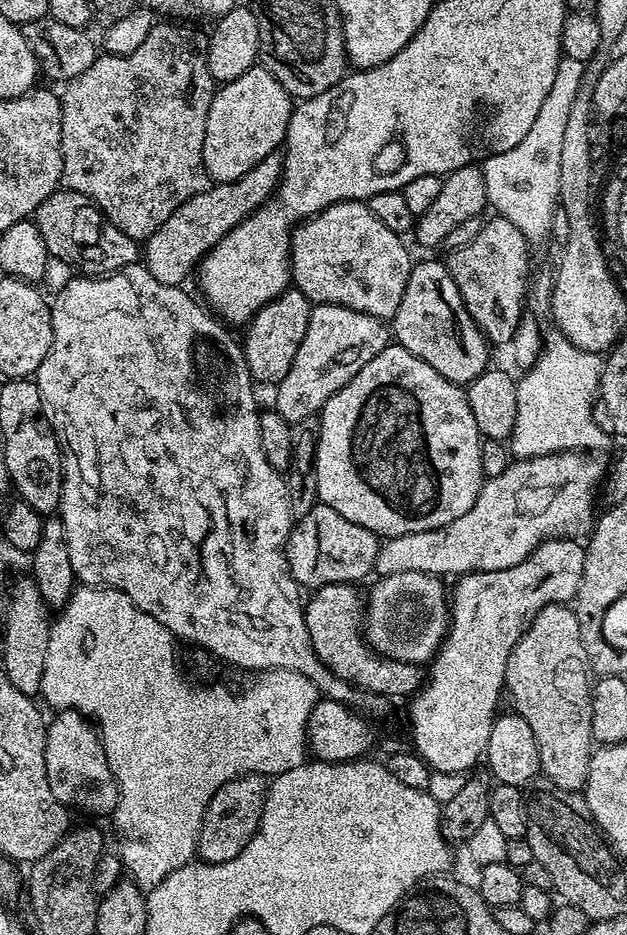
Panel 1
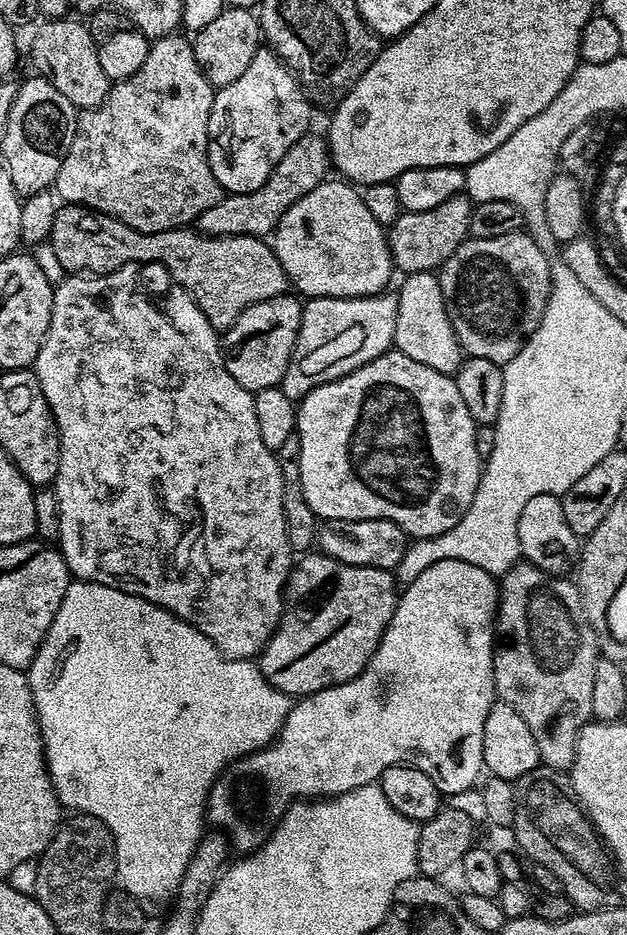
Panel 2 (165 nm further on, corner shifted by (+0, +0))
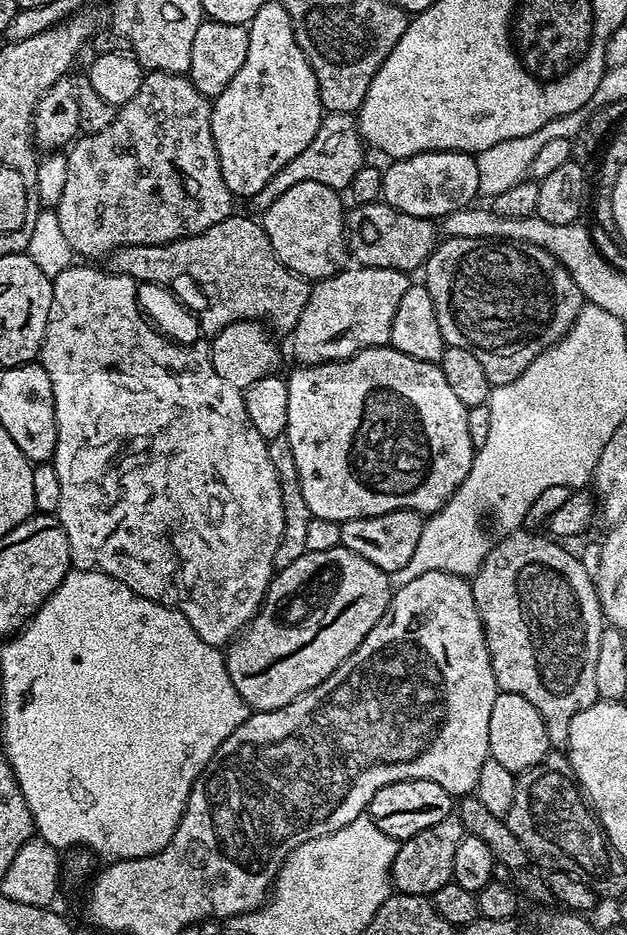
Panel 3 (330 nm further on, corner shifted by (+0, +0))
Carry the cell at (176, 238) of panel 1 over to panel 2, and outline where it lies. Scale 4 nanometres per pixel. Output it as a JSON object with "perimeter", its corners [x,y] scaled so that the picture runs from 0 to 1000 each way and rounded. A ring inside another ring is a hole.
{"perimeter":[[[486,143],[450,165],[450,169],[437,178],[431,190],[411,203],[394,205],[384,210],[375,207],[359,209],[335,225],[321,229],[316,244],[327,252],[413,252],[426,253],[439,245],[440,239],[494,203],[515,197],[526,184],[526,168],[523,165],[523,151],[515,144],[498,145]]]}

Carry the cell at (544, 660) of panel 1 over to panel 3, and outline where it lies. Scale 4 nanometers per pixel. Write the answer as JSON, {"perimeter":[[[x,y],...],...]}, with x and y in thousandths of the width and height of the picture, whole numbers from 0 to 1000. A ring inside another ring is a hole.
{"perimeter":[[[836,568],[799,572],[799,578],[786,581],[750,624],[772,671],[793,737],[833,742],[833,747],[845,751],[858,764],[864,764],[876,797],[882,801],[900,802],[906,798],[909,772],[915,772],[915,764],[935,759],[954,748],[947,734],[947,711],[954,709],[954,687],[967,671],[967,656],[957,648],[946,613],[935,610],[930,598],[904,590],[893,583],[898,581],[872,572],[868,574],[855,569]]]}

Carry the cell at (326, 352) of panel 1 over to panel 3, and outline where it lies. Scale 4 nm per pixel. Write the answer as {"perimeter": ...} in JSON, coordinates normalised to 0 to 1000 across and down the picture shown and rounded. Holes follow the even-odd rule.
{"perimeter":[[[555,284],[518,299],[502,301],[496,305],[488,332],[482,340],[466,350],[466,376],[480,390],[518,389],[534,385],[550,385],[585,372],[609,372],[622,365],[622,353],[628,349],[628,335],[641,314],[648,314],[654,303],[652,292],[622,289],[620,287],[577,287]]]}

